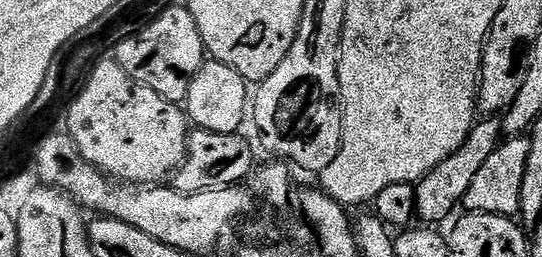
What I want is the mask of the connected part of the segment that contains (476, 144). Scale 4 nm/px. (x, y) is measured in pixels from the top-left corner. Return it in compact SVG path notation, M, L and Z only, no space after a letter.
M489 116L480 119L473 127L471 133L465 141L463 148L452 153L447 160L443 160L442 164L436 165L427 176L421 178L416 183L417 192L417 214L419 218L423 218L424 223L437 224L445 219L457 206L464 201L467 189L471 188L471 183L475 180L476 173L483 168L484 161L497 145L500 145L502 137L501 118L497 116Z

